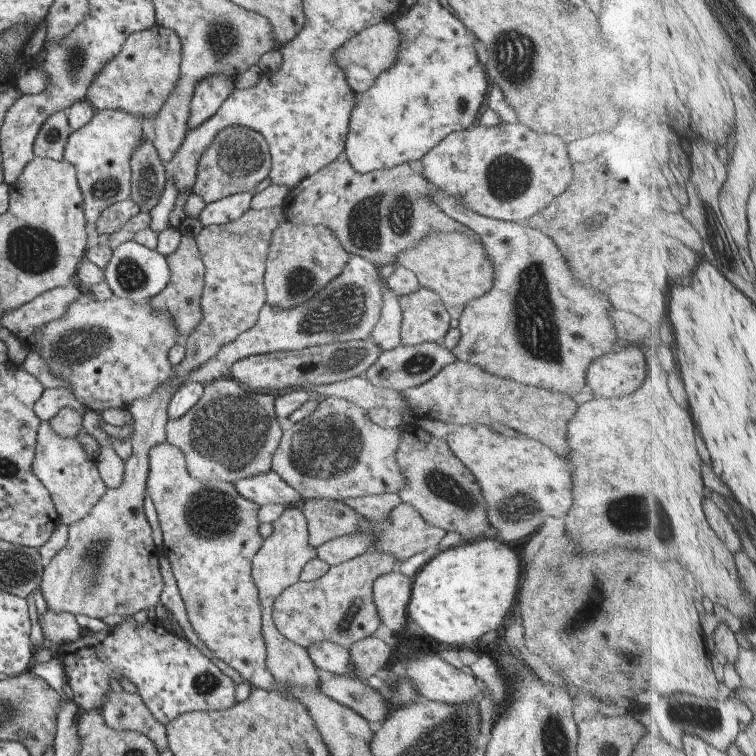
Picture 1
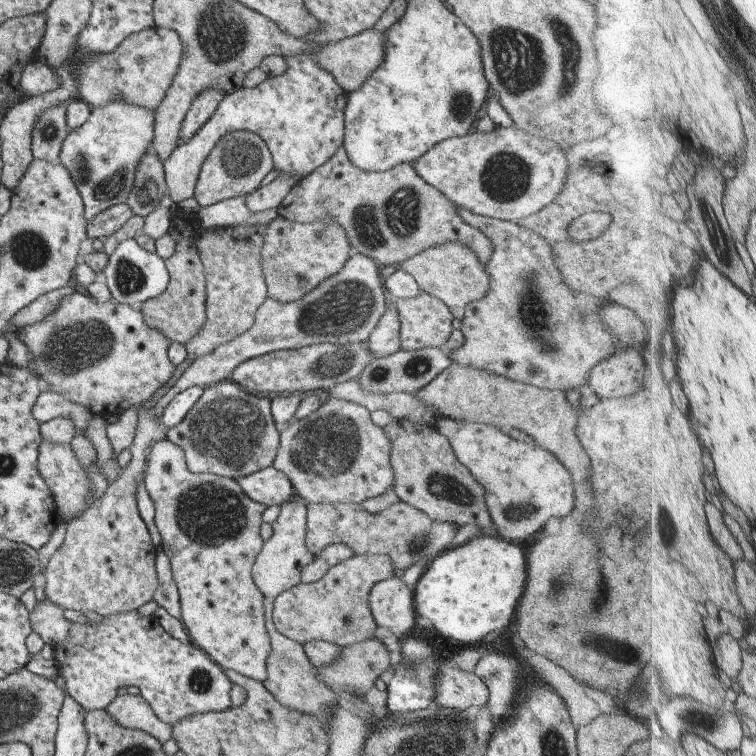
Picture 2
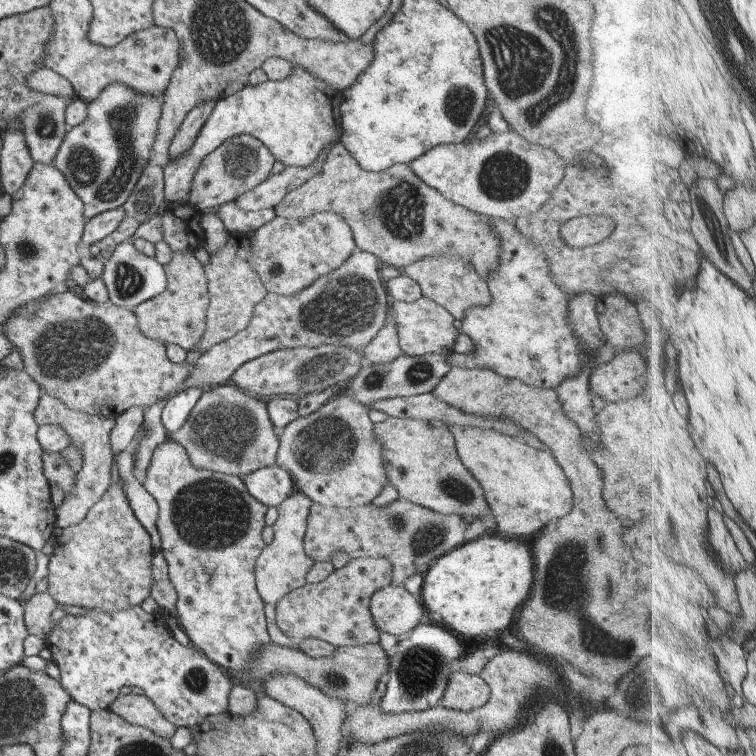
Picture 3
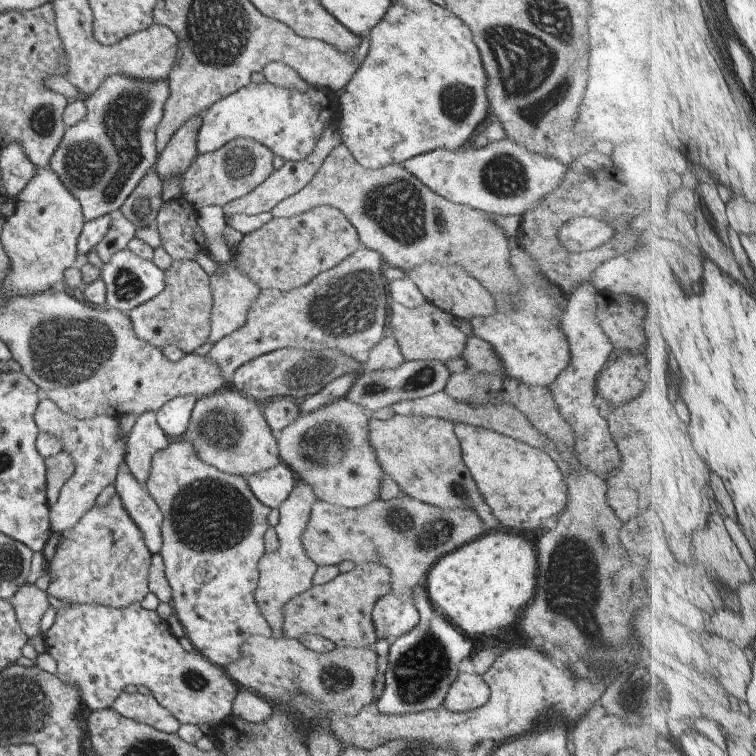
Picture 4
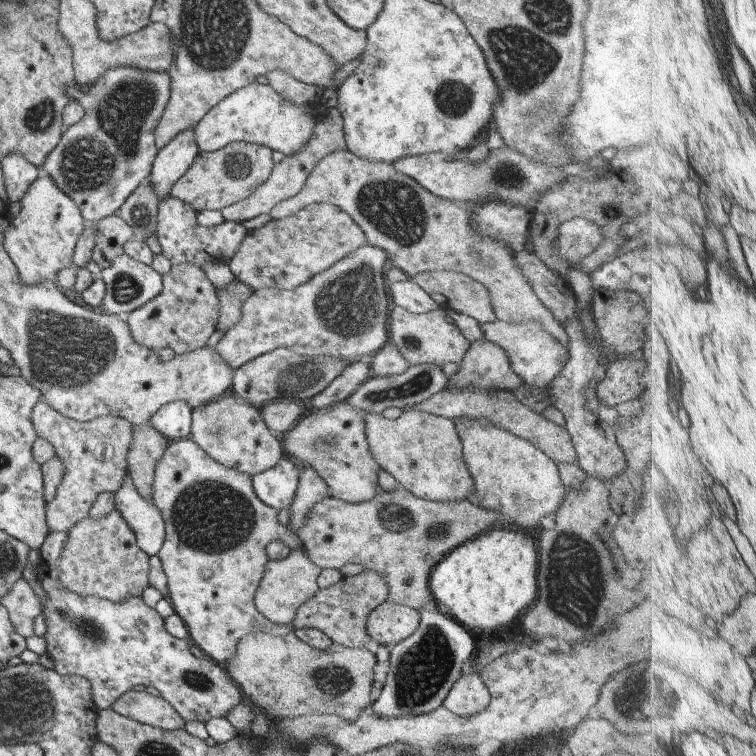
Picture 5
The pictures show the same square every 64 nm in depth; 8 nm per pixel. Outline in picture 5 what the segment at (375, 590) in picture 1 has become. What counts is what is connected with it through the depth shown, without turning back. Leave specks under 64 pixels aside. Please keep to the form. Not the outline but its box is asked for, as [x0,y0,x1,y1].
[365,601,419,648]

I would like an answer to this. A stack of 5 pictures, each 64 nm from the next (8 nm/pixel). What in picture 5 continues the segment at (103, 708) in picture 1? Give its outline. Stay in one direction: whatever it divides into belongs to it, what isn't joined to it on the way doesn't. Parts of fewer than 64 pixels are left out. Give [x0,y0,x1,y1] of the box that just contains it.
[111,691,185,730]

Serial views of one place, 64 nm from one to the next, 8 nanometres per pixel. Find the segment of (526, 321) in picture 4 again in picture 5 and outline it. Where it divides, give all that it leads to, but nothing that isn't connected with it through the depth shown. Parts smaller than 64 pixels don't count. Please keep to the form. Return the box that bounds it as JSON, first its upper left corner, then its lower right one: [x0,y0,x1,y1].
[479,319,568,388]

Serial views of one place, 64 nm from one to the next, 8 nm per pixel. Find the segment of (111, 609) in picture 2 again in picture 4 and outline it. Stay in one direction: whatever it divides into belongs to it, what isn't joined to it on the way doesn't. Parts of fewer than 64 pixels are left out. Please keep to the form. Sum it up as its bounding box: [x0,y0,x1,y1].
[45,494,152,608]

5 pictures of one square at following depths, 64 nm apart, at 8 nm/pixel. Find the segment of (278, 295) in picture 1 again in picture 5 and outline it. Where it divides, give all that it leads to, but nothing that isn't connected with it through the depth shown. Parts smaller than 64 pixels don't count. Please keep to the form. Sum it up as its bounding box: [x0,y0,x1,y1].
[227,203,365,291]

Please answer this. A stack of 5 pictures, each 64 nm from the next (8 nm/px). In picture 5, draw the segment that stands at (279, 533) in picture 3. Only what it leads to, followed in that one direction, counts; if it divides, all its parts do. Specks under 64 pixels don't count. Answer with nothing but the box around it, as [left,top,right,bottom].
[254,465,328,624]

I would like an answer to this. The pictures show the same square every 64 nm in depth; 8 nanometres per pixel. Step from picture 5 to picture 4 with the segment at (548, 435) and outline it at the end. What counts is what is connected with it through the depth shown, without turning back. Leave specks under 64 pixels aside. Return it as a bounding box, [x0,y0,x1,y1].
[389,390,555,450]

